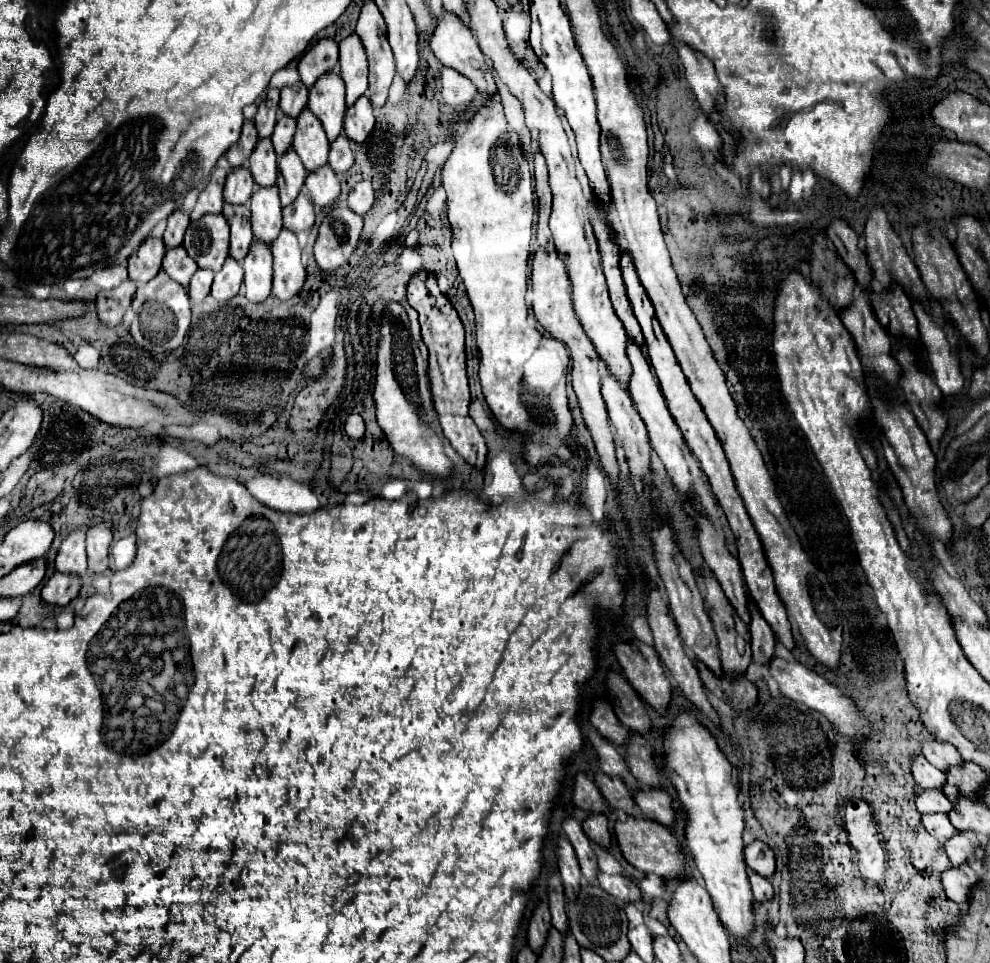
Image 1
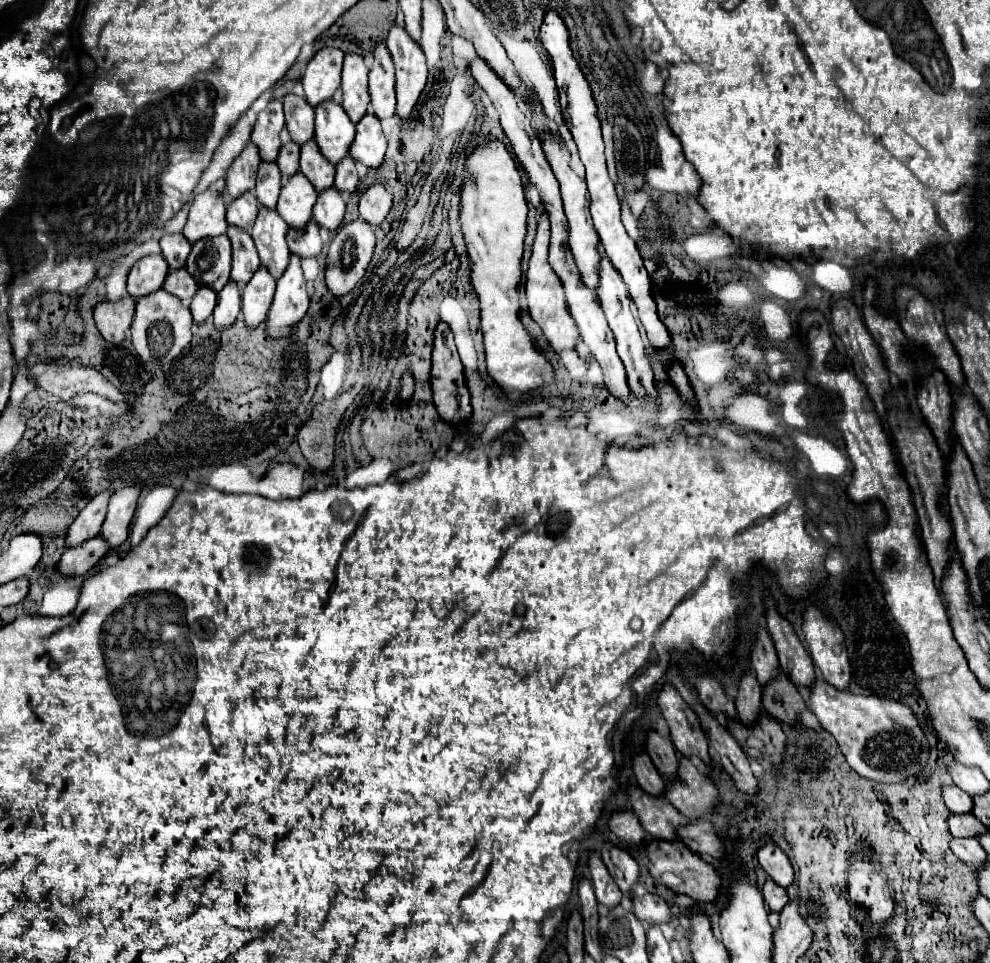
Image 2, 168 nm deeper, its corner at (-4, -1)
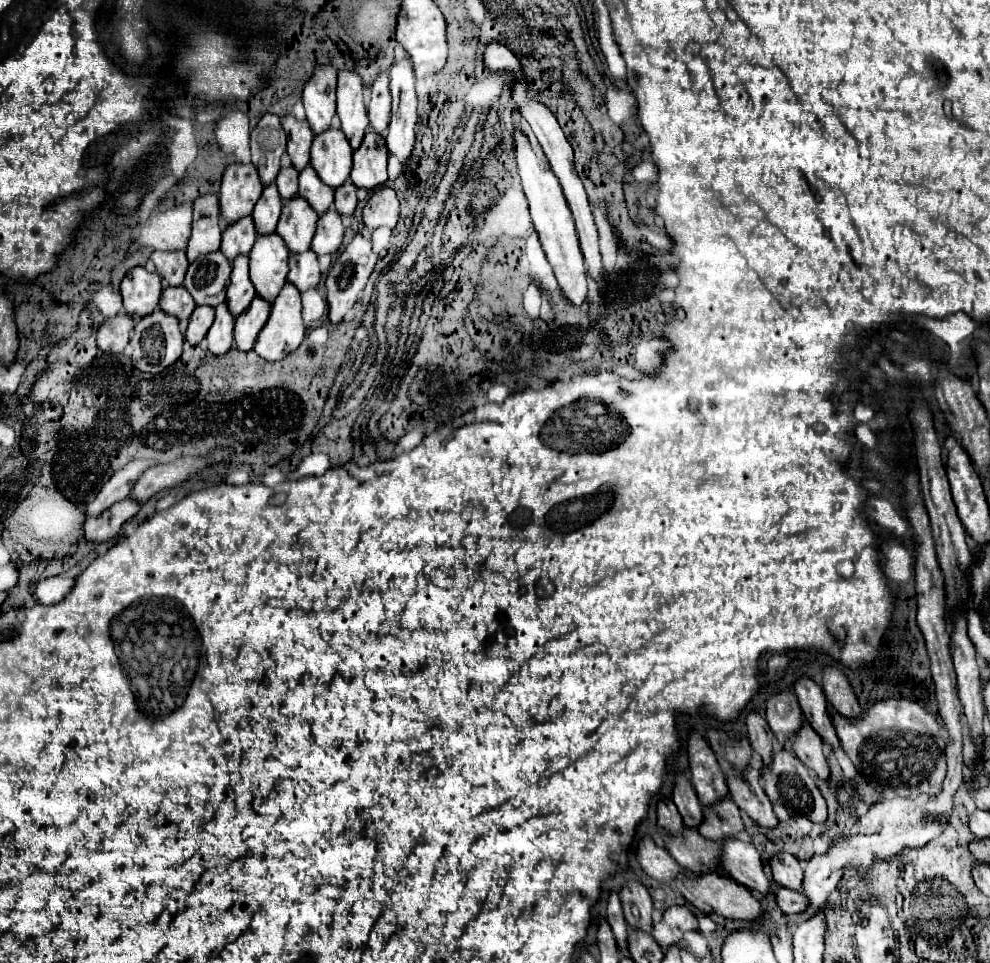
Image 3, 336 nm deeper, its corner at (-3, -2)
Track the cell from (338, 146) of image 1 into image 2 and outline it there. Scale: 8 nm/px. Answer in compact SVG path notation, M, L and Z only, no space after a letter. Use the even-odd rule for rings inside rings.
M344 159L344 163L336 165L334 187L340 193L354 193L356 191L356 187L358 187L358 175L356 175L354 159Z

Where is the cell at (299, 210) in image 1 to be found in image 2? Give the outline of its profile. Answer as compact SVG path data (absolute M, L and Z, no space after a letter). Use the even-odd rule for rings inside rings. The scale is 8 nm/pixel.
M310 221L308 227L298 233L298 231L288 231L286 235L288 239L288 247L292 255L298 255L300 259L308 259L308 257L318 257L322 251L322 239L318 233L318 227Z

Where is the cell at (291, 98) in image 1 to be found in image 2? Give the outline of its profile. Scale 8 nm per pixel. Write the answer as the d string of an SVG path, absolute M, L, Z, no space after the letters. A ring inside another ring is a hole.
M286 95L284 97L284 113L286 127L294 143L304 145L314 135L314 109L308 107L304 97Z

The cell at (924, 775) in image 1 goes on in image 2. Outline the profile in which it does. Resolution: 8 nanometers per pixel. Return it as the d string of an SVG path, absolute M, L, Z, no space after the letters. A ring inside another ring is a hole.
M956 785L954 787L942 787L942 795L944 795L944 803L948 805L948 809L952 813L972 813L974 809L974 801L968 793L960 791Z

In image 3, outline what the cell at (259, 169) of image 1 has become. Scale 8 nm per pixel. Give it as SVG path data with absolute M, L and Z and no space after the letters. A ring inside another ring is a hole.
M267 184L259 202L253 208L253 220L255 220L257 234L275 232L281 208L283 208L283 204L281 204L281 196L279 196L275 184Z

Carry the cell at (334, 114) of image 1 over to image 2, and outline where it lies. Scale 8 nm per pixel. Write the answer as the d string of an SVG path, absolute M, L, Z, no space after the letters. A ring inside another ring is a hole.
M328 101L316 107L314 141L320 153L332 165L338 165L348 155L354 135L356 135L354 123L348 119L348 115L344 115L344 109L338 103Z

